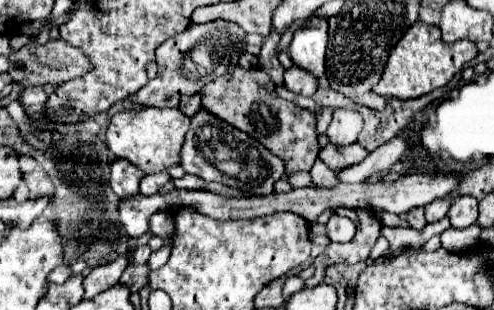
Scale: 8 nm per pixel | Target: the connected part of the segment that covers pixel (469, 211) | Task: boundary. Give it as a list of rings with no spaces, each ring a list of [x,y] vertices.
[[[460,196],[452,202],[448,210],[452,228],[468,228],[478,218],[478,200],[472,196]]]

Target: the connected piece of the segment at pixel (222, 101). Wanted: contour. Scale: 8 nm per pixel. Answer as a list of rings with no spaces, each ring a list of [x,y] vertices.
[[[236,66],[234,74],[224,74],[210,82],[202,90],[202,108],[208,108],[214,116],[236,124],[242,132],[256,136],[270,152],[286,162],[286,172],[294,174],[298,170],[310,170],[318,156],[318,134],[316,134],[316,114],[312,110],[300,108],[288,100],[282,100],[274,92],[272,78],[260,68],[244,70]]]

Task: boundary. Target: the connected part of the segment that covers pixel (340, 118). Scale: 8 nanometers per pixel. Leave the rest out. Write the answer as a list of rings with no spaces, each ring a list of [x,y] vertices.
[[[336,108],[332,122],[326,130],[326,136],[330,138],[332,144],[344,146],[344,144],[356,142],[360,130],[362,130],[362,116],[356,110]]]

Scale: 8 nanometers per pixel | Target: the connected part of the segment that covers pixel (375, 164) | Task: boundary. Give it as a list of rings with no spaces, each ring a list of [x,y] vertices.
[[[396,136],[390,142],[378,146],[376,150],[372,150],[360,164],[338,170],[336,176],[338,176],[340,182],[348,182],[348,184],[364,182],[364,180],[372,178],[374,174],[388,172],[390,166],[396,164],[402,158],[404,150],[406,150],[406,138]]]

